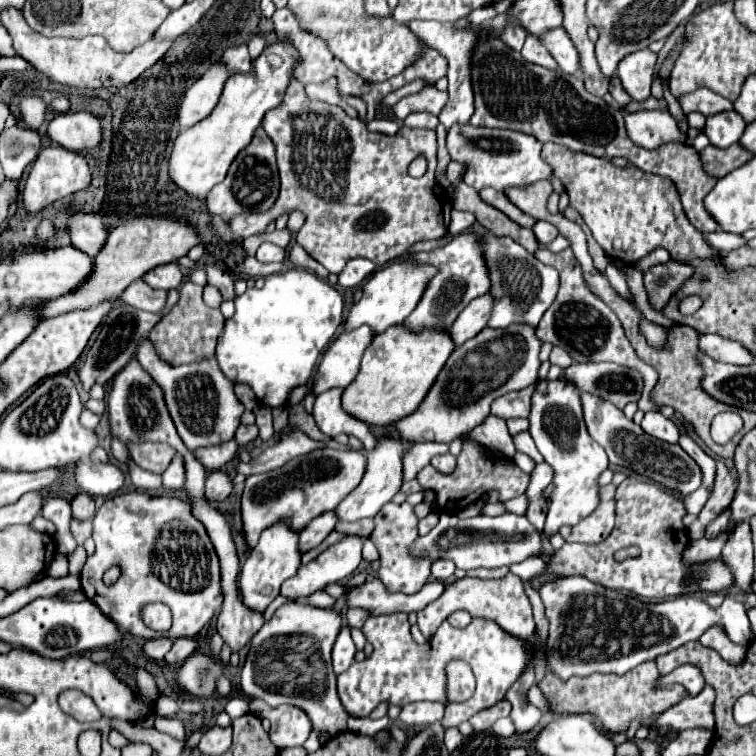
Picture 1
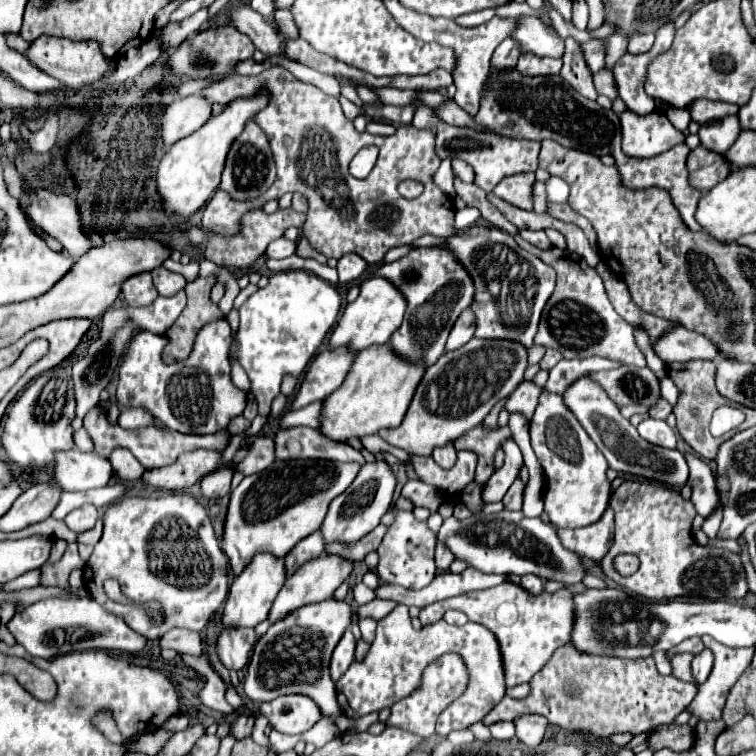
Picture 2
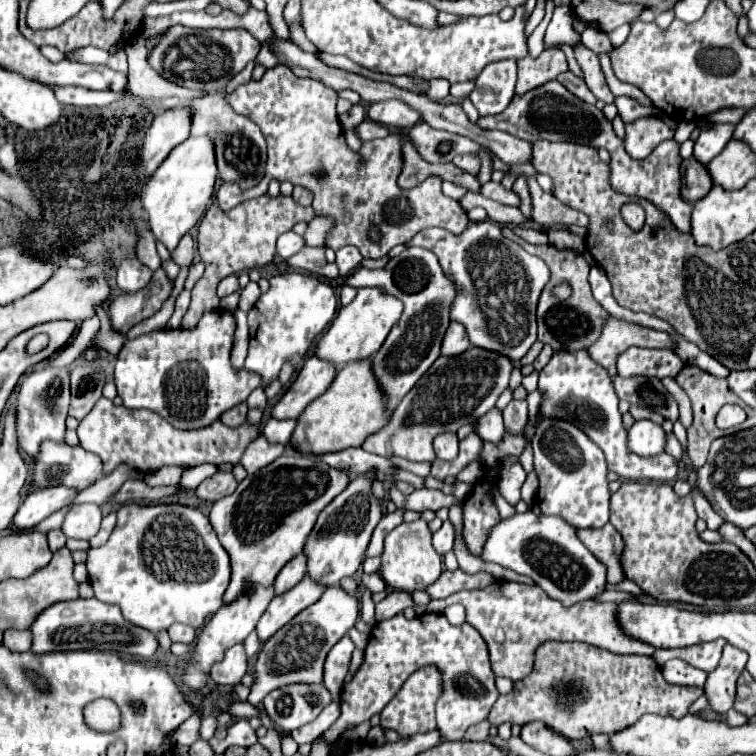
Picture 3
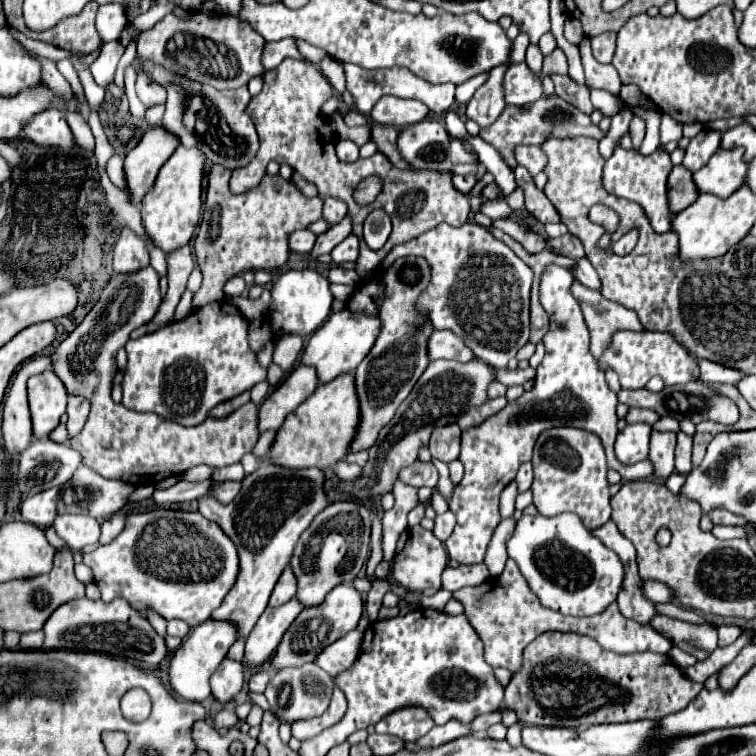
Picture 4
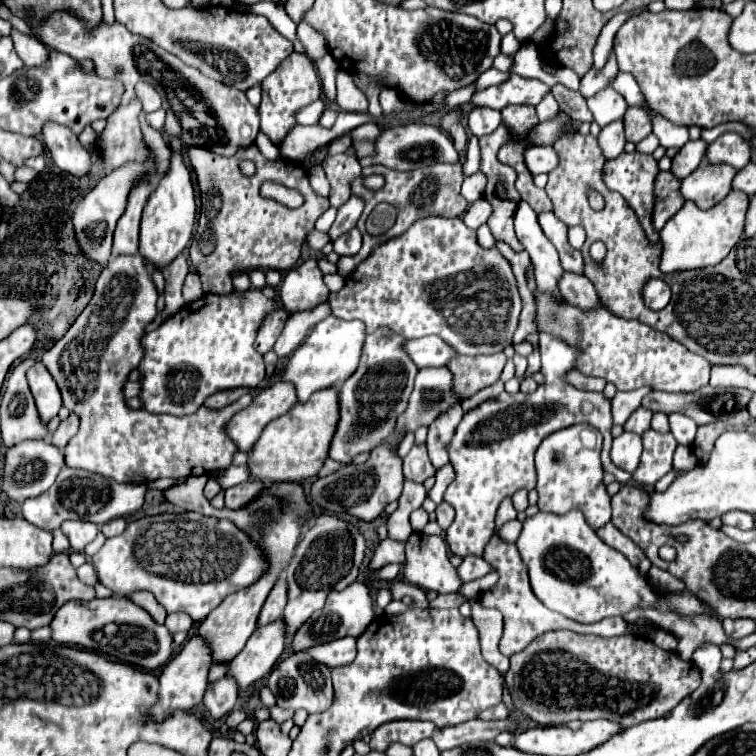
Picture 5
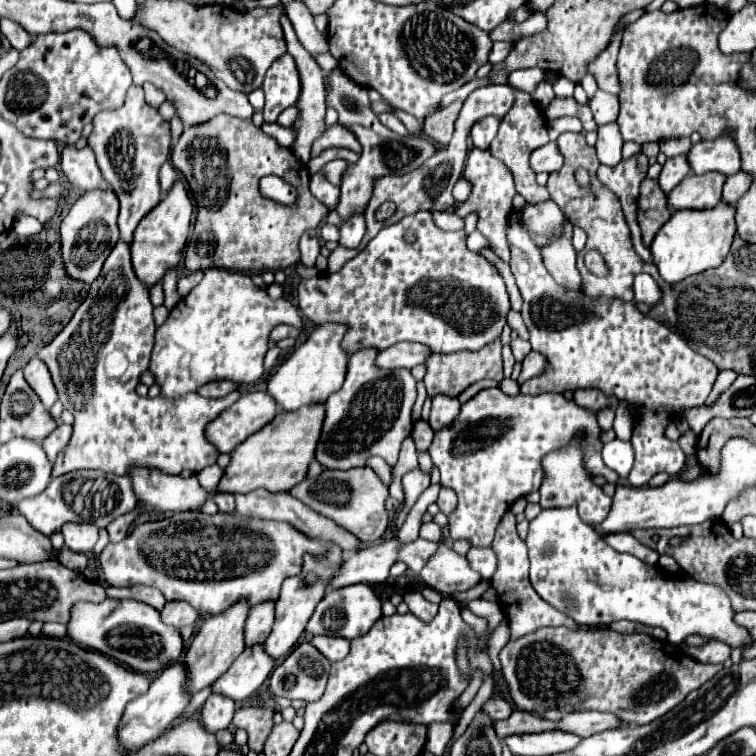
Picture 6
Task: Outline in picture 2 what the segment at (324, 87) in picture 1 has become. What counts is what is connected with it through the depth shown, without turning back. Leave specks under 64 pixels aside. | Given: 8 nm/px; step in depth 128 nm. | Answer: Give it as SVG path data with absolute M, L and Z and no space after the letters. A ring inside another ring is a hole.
M338 98L340 100L340 104L342 104L342 110L344 110L344 114L350 118L350 120L354 120L356 116L366 116L366 108L358 108L356 104L352 104L352 102L348 102L346 98Z

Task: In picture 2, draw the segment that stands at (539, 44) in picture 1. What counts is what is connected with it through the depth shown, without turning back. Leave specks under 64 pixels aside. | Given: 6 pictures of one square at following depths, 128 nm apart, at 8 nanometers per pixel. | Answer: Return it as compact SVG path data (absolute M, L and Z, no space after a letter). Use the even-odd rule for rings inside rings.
M524 52L518 60L518 68L520 68L520 72L524 72L528 76L552 76L552 74L560 72L562 62L560 60L546 60L546 58L540 58L532 52Z

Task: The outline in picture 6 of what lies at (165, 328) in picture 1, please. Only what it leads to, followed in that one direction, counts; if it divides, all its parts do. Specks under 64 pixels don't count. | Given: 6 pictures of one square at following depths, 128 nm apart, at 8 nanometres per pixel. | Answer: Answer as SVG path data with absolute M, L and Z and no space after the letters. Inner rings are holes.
M216 116L204 126L188 128L182 132L180 140L174 144L170 160L174 168L178 168L186 176L198 206L194 234L186 248L186 258L184 258L184 264L192 272L208 270L208 268L226 268L236 272L286 270L288 266L294 266L300 262L300 250L298 250L300 236L306 230L318 228L322 218L326 218L328 214L328 208L318 198L314 198L308 190L308 180L310 180L308 168L288 148L278 146L274 138L266 136L260 128L256 128L252 120L244 122L232 116ZM268 174L276 174L298 188L300 196L294 206L280 206L260 196L258 180Z

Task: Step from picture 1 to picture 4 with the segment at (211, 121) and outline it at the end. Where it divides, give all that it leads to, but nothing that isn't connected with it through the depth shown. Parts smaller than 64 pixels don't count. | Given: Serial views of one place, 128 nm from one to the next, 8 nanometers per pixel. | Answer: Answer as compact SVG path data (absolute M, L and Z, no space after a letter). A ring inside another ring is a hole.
M180 144L176 152L160 168L152 190L142 198L144 228L154 238L156 246L162 248L164 252L172 252L178 246L186 244L200 222L204 170L206 170L206 156L196 146L186 148L184 144Z

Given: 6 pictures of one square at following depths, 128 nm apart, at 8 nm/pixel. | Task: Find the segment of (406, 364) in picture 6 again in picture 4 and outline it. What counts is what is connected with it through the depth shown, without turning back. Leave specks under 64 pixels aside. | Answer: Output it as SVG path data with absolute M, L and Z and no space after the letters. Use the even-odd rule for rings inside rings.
M436 330L432 334L430 344L430 360L458 360L458 362L468 362L476 358L472 350L464 344L460 336L456 336L452 330ZM531 366L526 369L518 368L516 370L496 368L496 379L505 386L521 385L530 379L534 379L535 375L536 370Z

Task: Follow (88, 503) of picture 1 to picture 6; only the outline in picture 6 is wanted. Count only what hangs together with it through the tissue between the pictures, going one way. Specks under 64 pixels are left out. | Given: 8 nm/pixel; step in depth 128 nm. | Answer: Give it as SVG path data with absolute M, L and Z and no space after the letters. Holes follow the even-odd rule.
M68 522L62 528L66 546L72 552L92 552L96 540L98 540L98 528L94 524L76 524L76 522Z

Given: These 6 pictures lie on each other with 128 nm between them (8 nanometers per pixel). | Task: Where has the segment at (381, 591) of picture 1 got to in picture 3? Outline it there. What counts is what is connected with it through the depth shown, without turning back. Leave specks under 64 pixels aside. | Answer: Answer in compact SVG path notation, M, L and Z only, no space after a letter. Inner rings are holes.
M444 570L440 578L430 584L424 592L430 598L448 598L450 594L456 594L460 590L474 590L474 588L486 588L488 584L494 582L494 576L488 572L476 572L476 574L466 574L462 570Z

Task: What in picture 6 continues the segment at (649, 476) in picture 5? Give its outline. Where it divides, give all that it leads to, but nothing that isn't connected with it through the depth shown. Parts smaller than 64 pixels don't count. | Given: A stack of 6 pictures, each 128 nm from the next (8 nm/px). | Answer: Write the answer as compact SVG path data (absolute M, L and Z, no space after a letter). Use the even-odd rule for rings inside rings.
M512 220L512 224L508 224L508 242L512 244L510 266L512 266L512 274L516 278L516 284L520 288L520 294L524 298L522 318L524 318L526 328L530 330L532 350L548 356L548 360L550 360L548 376L536 376L536 378L524 382L520 386L520 392L522 394L540 394L546 390L548 392L564 392L568 388L574 392L576 388L598 388L606 396L616 396L616 398L632 402L636 406L636 424L634 424L634 432L632 432L632 446L634 446L636 460L634 460L634 468L628 474L630 486L638 486L638 488L646 486L648 480L658 472L666 472L670 476L680 474L684 470L686 454L682 452L678 442L664 436L664 428L668 422L672 422L678 416L680 410L700 406L706 402L706 398L714 386L718 368L706 356L700 356L698 352L694 352L670 328L666 328L660 322L638 312L634 302L624 304L624 302L612 300L612 298L590 298L590 296L560 288L552 280L552 276L546 272L540 250L536 246L532 246L532 240L528 240L528 236L524 236L524 232L520 232L520 228L516 228L516 220ZM602 338L606 342L610 342L608 344L608 350L612 350L610 354L602 354Z

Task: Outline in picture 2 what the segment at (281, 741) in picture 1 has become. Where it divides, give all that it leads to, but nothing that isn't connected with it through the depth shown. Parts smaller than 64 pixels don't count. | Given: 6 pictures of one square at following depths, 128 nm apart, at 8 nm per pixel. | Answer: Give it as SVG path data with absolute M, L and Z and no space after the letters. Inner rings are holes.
M280 696L272 702L264 702L258 712L254 712L254 718L260 716L282 734L302 734L322 718L316 704L306 696Z

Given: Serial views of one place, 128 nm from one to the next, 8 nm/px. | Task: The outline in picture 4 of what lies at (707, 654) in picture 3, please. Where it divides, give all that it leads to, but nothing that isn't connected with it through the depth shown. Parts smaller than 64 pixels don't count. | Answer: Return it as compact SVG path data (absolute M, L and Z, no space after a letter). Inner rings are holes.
M724 624L718 628L718 646L724 648L724 646L730 646L738 636L742 634L742 628L736 626L736 624ZM678 646L670 648L668 656L670 656L670 660L672 660L672 662L676 662L676 664L680 664L680 666L692 666L692 664L696 664L696 662L698 662L698 658L696 658L696 656L690 656L688 652L680 650Z

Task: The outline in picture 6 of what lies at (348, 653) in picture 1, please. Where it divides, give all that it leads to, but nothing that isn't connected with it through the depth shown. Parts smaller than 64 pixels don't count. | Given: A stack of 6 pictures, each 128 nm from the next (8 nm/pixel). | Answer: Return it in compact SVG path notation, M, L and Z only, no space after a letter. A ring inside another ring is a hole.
M314 636L310 642L330 662L344 660L348 656L348 652L350 652L350 642L334 638L334 636Z

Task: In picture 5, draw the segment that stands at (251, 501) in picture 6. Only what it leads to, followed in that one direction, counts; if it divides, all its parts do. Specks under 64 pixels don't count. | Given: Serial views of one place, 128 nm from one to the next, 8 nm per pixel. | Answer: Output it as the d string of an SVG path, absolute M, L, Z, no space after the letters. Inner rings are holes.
M248 480L238 486L226 488L226 506L234 510L244 506L248 500L252 500L252 496L256 496L256 492L260 492L260 488L262 488L260 480Z

